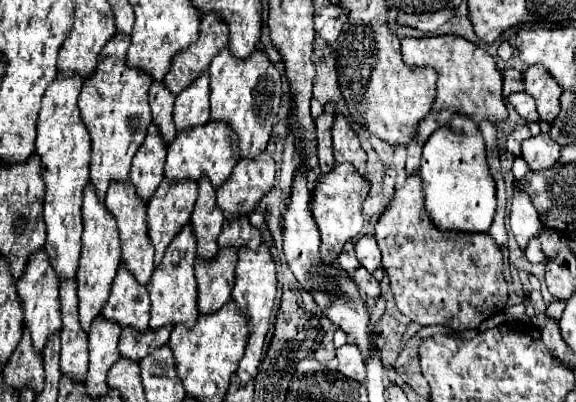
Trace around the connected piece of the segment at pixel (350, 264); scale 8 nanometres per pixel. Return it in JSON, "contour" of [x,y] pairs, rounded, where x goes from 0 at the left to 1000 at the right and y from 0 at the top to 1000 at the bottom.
{"contour":[[[602,602],[602,607],[599,607],[599,617],[595,617],[595,627],[589,632],[585,652],[589,652],[589,662],[592,662],[595,672],[602,672],[606,682],[623,662],[623,647],[620,647],[616,622],[613,622],[613,602]]]}

